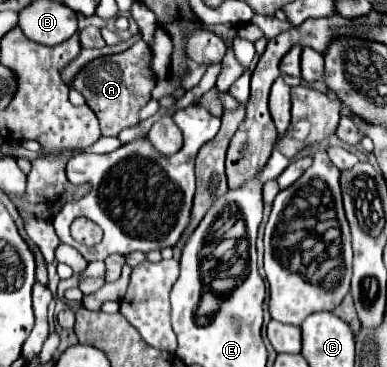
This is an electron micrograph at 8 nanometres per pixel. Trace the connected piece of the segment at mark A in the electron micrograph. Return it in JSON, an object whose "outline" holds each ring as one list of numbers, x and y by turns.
{"outline":[[140,39,128,51,90,61,74,79,72,87,86,97,86,103,100,119,102,135,118,137,122,129,138,125,138,111,150,101,150,91,156,85,156,77,150,71,148,61,150,47]]}

